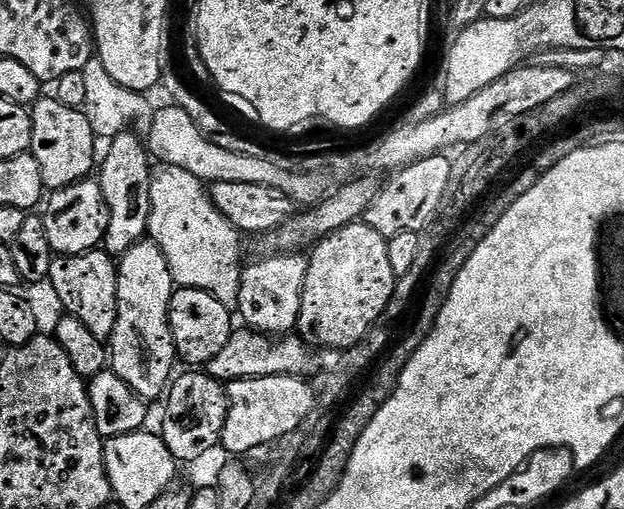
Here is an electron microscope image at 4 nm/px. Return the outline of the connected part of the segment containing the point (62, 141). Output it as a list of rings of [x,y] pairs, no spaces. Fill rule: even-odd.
[[[54,95],[40,96],[30,106],[33,139],[30,152],[37,159],[37,167],[41,167],[41,179],[48,190],[64,189],[78,181],[88,180],[97,165],[95,144],[97,138],[82,109],[65,107]]]

